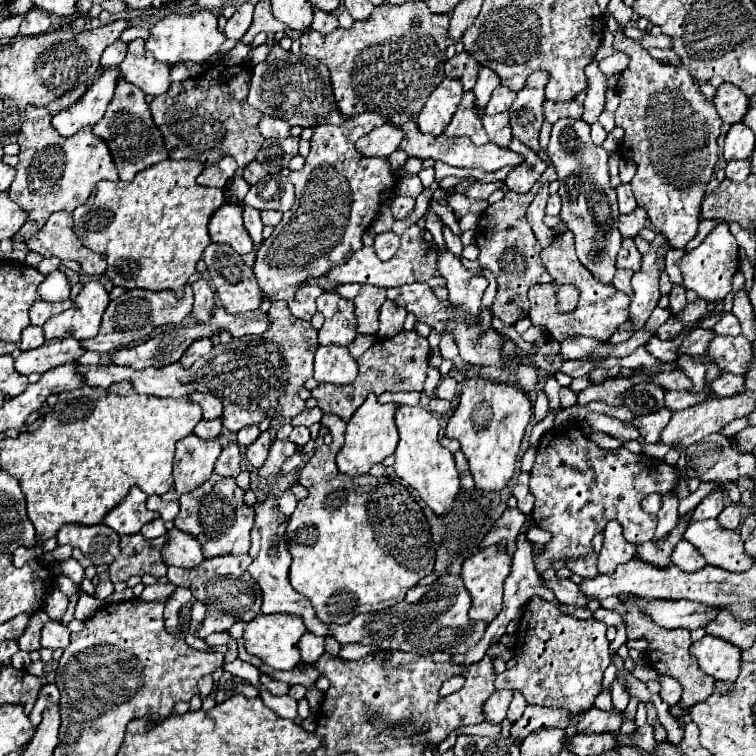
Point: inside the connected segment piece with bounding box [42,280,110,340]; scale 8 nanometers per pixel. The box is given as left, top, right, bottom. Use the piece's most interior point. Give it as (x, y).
(82, 321)

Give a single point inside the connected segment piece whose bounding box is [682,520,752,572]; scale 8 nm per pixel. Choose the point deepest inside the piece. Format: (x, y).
(720, 547)

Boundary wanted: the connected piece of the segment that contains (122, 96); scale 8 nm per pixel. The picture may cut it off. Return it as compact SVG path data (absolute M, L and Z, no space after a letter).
M124 78L118 80L114 98L112 98L104 118L94 126L94 134L98 134L108 144L114 164L118 168L120 180L124 180L124 182L132 180L136 172L150 168L152 164L158 164L168 158L164 138L162 138L160 130L154 126L150 108L144 100L144 92L138 90L138 86L126 82Z

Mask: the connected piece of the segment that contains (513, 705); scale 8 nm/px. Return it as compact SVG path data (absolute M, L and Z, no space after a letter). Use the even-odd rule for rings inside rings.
M514 690L512 702L510 702L510 706L508 706L508 720L510 720L510 722L516 722L516 720L522 716L524 708L526 708L526 700L522 698L522 694L520 694L518 690Z

